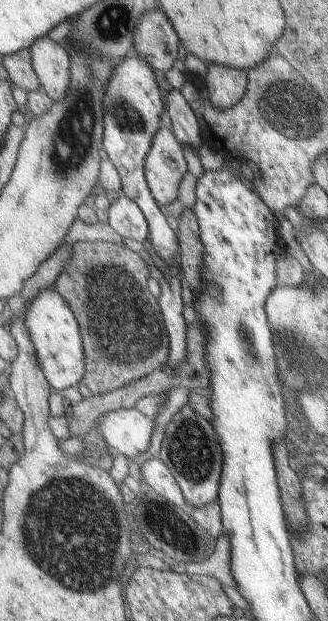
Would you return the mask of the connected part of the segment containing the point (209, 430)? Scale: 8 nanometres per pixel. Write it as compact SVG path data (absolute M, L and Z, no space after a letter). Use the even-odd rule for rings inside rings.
M186 407L182 413L172 417L166 431L159 457L166 463L169 470L173 471L174 477L181 485L187 497L188 509L203 508L218 501L225 459L218 445L211 419L208 421L206 417L198 417L194 409Z

